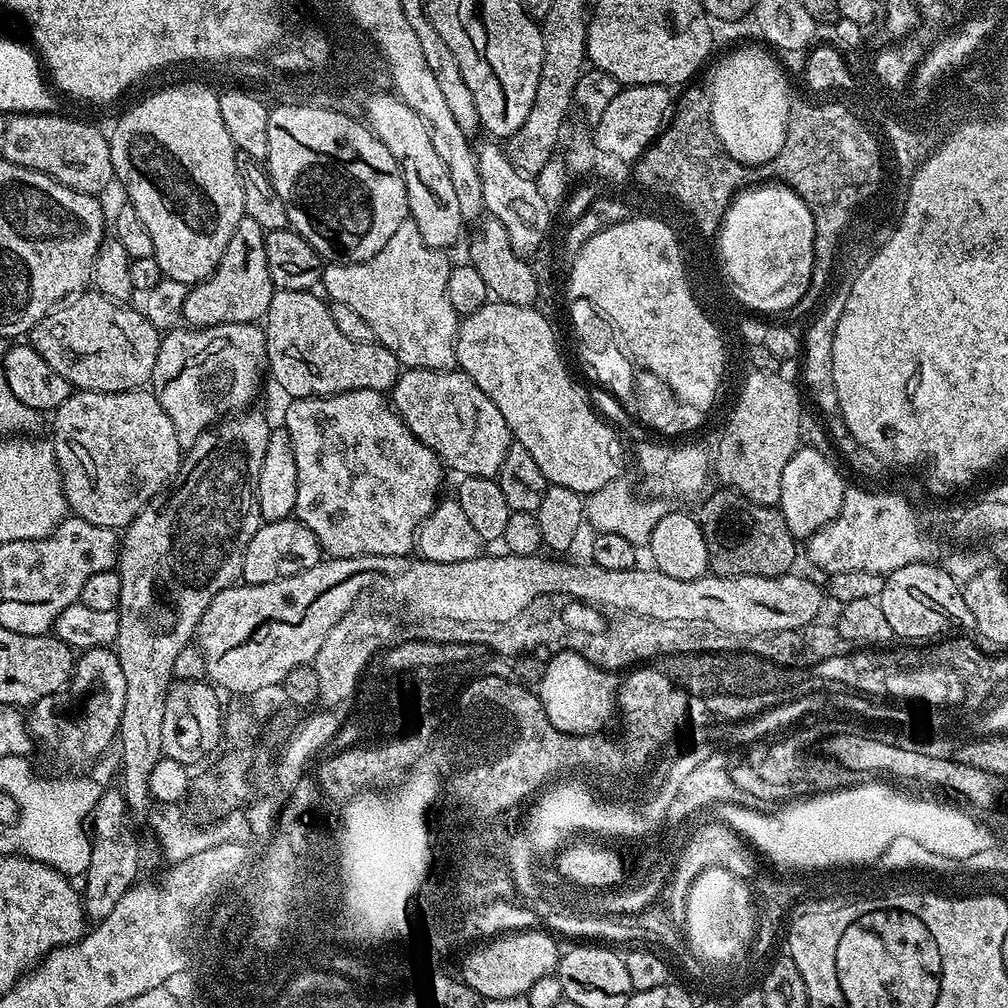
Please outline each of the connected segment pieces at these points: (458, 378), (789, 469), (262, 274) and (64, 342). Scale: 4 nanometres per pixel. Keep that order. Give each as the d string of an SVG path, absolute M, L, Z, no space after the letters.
M404 368L390 389L390 403L402 422L406 422L414 438L430 446L445 469L452 471L453 468L464 476L495 477L502 466L502 458L506 458L506 450L514 442L512 431L506 426L506 418L502 418L498 406L494 406L487 394L459 370L439 372L425 368Z
M801 446L786 462L786 470L782 470L782 486L778 509L785 520L790 534L797 541L807 541L828 525L842 510L842 502L846 491L844 476L816 448Z
M244 215L240 227L234 230L230 242L215 270L200 284L189 287L184 299L182 320L185 325L194 328L209 328L219 324L255 324L268 315L272 301L272 279L270 266L266 266L266 248L262 238L256 240L256 252L239 252L237 242L244 236L246 228L256 228L254 218Z
M85 290L69 299L67 302L61 303L59 306L49 310L42 319L33 326L30 333L30 343L34 350L38 350L38 354L42 354L42 358L46 358L46 362L50 362L51 368L58 370L58 374L62 374L62 378L66 378L66 382L70 382L73 389L82 392L134 392L143 389L145 385L152 379L152 371L154 370L154 362L158 358L158 350L160 349L160 341L162 339L161 329L155 328L152 323L144 317L143 311L136 312L132 306L125 306L119 300L111 300L108 296L103 296L95 290Z

